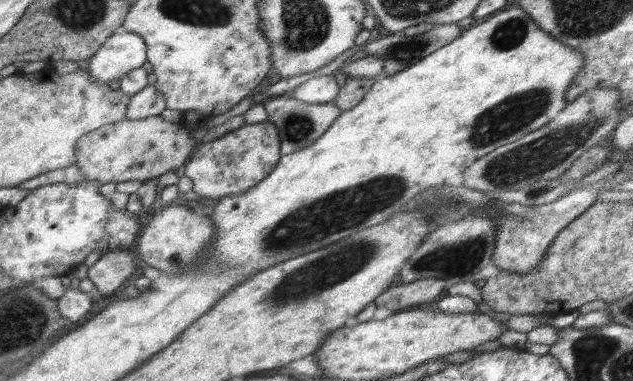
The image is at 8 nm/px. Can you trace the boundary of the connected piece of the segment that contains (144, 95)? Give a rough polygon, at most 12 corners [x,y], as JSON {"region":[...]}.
{"region":[[146,85],[129,98],[126,119],[166,110],[164,95]]}

